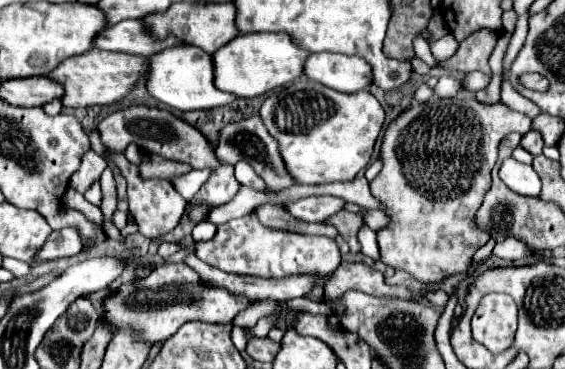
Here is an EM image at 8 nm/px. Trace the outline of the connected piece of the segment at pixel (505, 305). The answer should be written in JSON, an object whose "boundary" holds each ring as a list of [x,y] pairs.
{"boundary":[[[486,295],[472,317],[472,337],[488,349],[510,347],[516,333],[516,313],[516,303],[508,295]]]}

